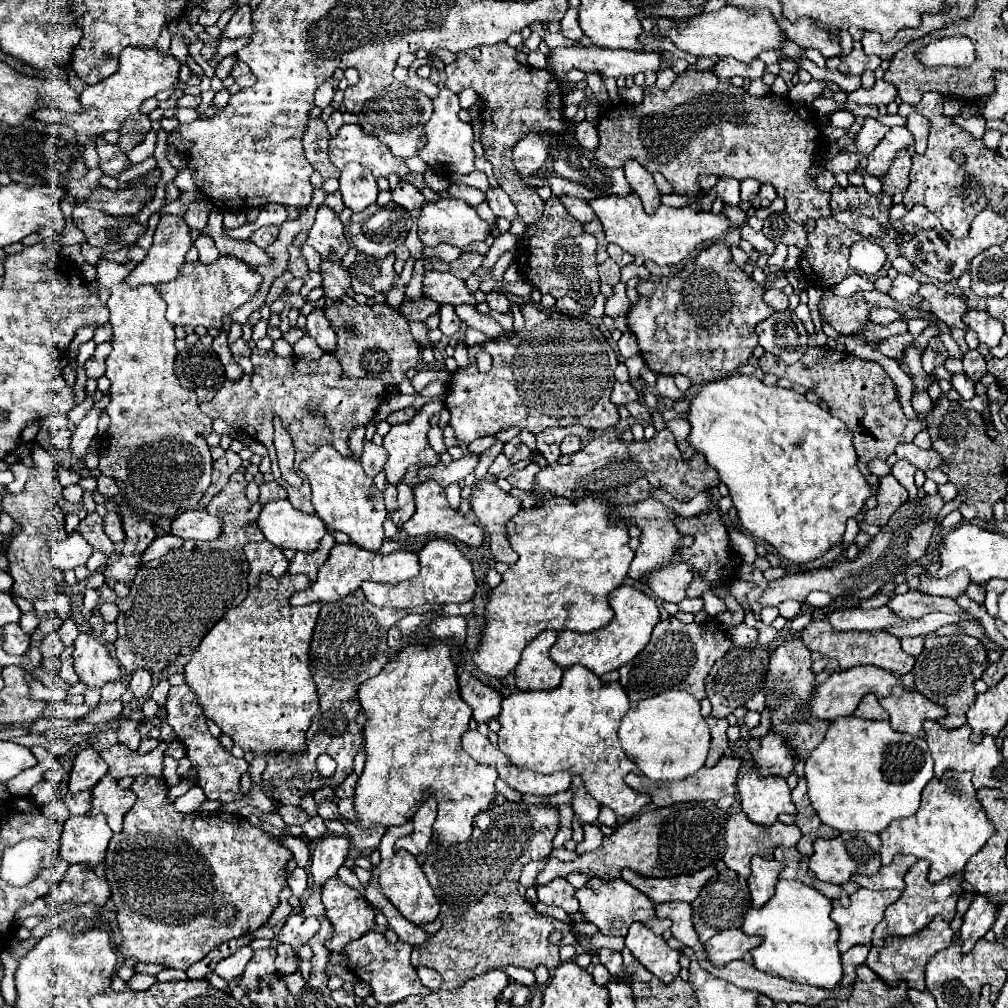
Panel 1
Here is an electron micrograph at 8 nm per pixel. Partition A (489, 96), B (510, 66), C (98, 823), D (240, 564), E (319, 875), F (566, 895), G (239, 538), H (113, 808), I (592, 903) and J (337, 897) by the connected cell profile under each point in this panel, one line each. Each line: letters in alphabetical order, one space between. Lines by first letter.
A B
C
D G
E
F
H
I
J

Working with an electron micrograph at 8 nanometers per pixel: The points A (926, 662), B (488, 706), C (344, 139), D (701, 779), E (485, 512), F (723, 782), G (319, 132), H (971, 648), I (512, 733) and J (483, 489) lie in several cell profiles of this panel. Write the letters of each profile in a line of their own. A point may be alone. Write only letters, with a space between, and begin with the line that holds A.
A H
B
C
D F
E J
G
I

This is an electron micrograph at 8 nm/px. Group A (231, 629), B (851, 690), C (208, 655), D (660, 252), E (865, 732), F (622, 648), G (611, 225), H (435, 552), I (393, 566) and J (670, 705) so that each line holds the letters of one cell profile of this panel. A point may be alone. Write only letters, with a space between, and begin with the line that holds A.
A C
B
D G
E
F
H
I
J

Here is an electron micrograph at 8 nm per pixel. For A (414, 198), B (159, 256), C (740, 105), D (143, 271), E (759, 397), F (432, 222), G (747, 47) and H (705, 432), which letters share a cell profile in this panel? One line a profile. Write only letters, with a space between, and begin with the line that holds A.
A
B D
C
E H
F
G

